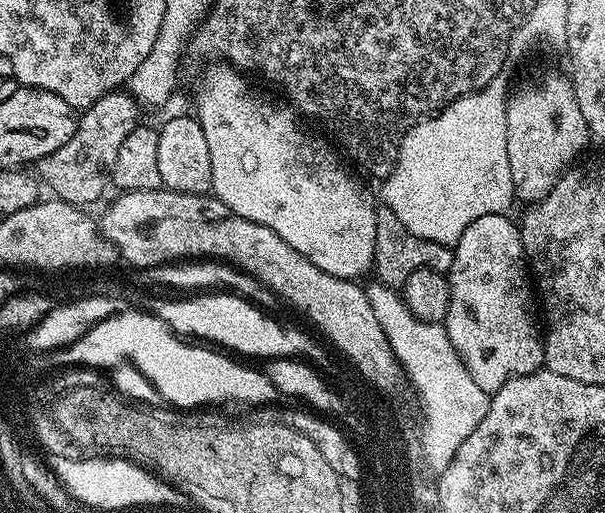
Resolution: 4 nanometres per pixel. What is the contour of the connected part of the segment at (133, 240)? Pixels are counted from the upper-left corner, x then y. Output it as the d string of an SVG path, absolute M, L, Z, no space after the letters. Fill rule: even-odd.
M165 187L148 191L132 189L119 192L117 195L119 197L100 215L100 221L104 225L104 235L110 236L112 243L117 243L120 252L134 264L135 270L147 271L157 265L185 262L187 259L213 259L230 266L237 266L249 276L255 277L270 293L286 293L288 300L293 301L297 312L303 318L306 316L331 341L331 346L348 350L350 357L365 362L384 380L394 377L400 366L372 311L366 290L357 280L345 281L336 275L328 275L328 271L320 271L320 267L304 259L304 255L300 255L296 247L288 247L288 243L284 243L284 239L280 239L276 231L260 223L252 223L252 219L236 215L236 211L229 209L224 202L213 195L177 193Z

